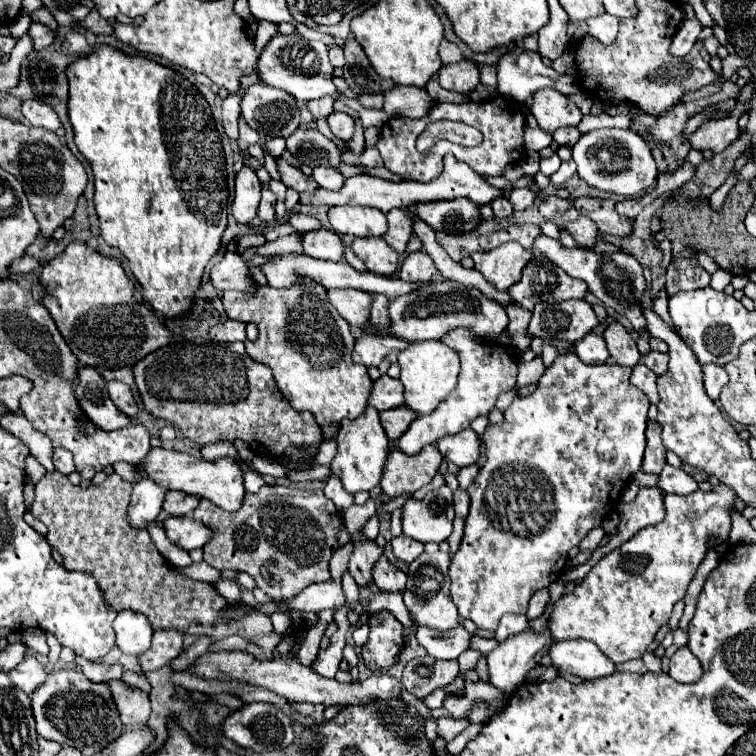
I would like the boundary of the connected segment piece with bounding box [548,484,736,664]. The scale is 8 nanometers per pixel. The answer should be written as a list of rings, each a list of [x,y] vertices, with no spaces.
[[[724,484],[716,486],[712,492],[702,492],[696,490],[694,494],[688,496],[678,496],[678,494],[666,494],[664,504],[666,504],[666,518],[660,524],[648,526],[640,532],[636,532],[628,542],[620,546],[618,550],[612,550],[610,554],[602,556],[600,562],[588,572],[588,576],[574,588],[574,592],[562,596],[554,604],[554,612],[548,618],[550,620],[550,632],[554,640],[568,640],[568,638],[586,638],[592,640],[606,658],[610,658],[614,664],[618,662],[628,662],[634,658],[642,658],[646,652],[648,644],[654,640],[656,632],[668,624],[672,606],[684,598],[686,588],[698,568],[698,564],[704,560],[706,548],[708,548],[708,538],[716,536],[716,544],[728,540],[730,532],[730,516],[728,510],[734,506],[734,490],[726,488]]]

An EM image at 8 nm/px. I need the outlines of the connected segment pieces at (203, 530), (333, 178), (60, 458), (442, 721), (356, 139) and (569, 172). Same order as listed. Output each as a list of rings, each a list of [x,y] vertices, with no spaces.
[[[172,516],[164,520],[164,530],[166,536],[172,544],[180,546],[182,550],[192,550],[192,548],[202,548],[202,544],[206,544],[206,540],[210,538],[210,530],[196,522],[194,518],[188,516]]]
[[[314,168],[312,178],[326,190],[338,190],[344,184],[344,176],[336,168]]]
[[[56,448],[56,450],[54,450],[52,462],[54,462],[54,466],[56,466],[56,470],[58,470],[60,474],[70,474],[70,472],[74,472],[72,456],[70,456],[70,452],[66,452],[64,448]]]
[[[438,718],[436,726],[438,726],[438,736],[450,742],[456,734],[460,734],[468,726],[468,722],[462,718]]]
[[[355,118],[355,131],[348,142],[350,150],[355,154],[361,154],[362,150],[364,150],[365,142],[364,142],[364,128],[359,119]]]
[[[570,160],[570,162],[562,162],[562,166],[558,168],[558,172],[554,172],[550,176],[550,180],[552,180],[554,186],[558,186],[558,184],[564,184],[566,180],[570,180],[574,174],[576,174],[576,164]]]

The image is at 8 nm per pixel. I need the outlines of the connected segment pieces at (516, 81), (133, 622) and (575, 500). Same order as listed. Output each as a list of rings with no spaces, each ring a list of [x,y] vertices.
[[[514,46],[510,52],[506,52],[498,62],[496,62],[496,72],[498,72],[498,92],[514,102],[524,102],[526,98],[530,98],[534,92],[542,90],[542,88],[554,88],[564,96],[572,96],[578,92],[580,84],[576,76],[560,76],[554,72],[554,68],[548,68],[542,62],[542,56],[538,56],[538,52],[530,52],[524,48]]]
[[[122,610],[118,612],[114,620],[114,632],[116,632],[116,646],[124,654],[134,654],[140,656],[150,648],[150,638],[152,638],[152,628],[146,616],[140,612],[132,610]]]
[[[566,352],[560,354],[552,366],[546,368],[544,376],[540,378],[536,390],[526,396],[526,398],[514,398],[514,402],[508,406],[508,410],[504,410],[504,422],[500,426],[488,426],[484,432],[484,446],[486,446],[486,464],[480,468],[478,476],[474,478],[472,486],[468,488],[470,494],[470,514],[466,518],[466,526],[464,526],[464,538],[460,544],[460,550],[456,552],[456,556],[452,556],[452,564],[450,564],[450,594],[452,600],[460,612],[460,616],[464,620],[472,620],[478,628],[482,630],[496,630],[498,628],[498,620],[504,614],[524,614],[528,608],[528,600],[530,596],[540,590],[550,586],[552,582],[556,582],[566,566],[568,560],[568,550],[578,546],[578,542],[596,526],[602,524],[602,520],[616,508],[620,492],[624,488],[624,484],[628,482],[628,478],[632,478],[640,466],[642,466],[642,456],[644,456],[644,446],[646,446],[646,412],[648,412],[648,398],[630,384],[630,368],[628,366],[618,366],[618,364],[582,364],[582,360],[578,360],[578,356],[574,352]]]

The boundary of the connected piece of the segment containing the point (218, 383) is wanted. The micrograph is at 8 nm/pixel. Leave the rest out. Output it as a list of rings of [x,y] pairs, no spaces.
[[[174,342],[174,344],[158,348],[150,356],[146,356],[142,362],[134,364],[132,374],[134,374],[134,382],[138,386],[146,412],[152,414],[154,418],[162,418],[178,426],[182,434],[190,438],[192,442],[196,442],[198,446],[206,446],[218,440],[232,442],[240,438],[246,444],[252,444],[250,446],[252,452],[260,456],[308,460],[318,452],[322,434],[320,434],[318,424],[314,424],[314,416],[310,416],[310,412],[296,412],[294,408],[290,408],[288,400],[278,392],[274,378],[270,376],[270,370],[264,364],[250,360],[250,356],[246,356],[244,352],[242,342],[230,342],[230,344]]]

